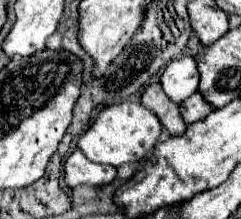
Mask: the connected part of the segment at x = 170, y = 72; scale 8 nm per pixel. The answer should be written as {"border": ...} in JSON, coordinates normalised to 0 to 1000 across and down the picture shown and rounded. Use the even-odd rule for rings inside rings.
{"border":[[[759,251],[726,279],[710,279],[685,315],[685,333],[660,361],[685,434],[718,470],[759,470],[776,443],[793,443],[817,416],[826,388],[826,324],[809,260]]]}

